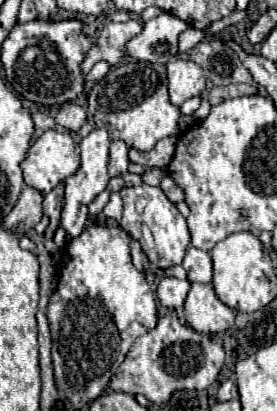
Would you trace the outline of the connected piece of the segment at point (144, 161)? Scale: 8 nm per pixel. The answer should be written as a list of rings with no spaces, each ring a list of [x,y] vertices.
[[[166,137],[160,139],[152,151],[142,153],[138,149],[130,149],[130,161],[138,163],[138,165],[150,165],[156,169],[166,169],[174,157],[174,147],[176,147],[176,139],[174,137]]]

